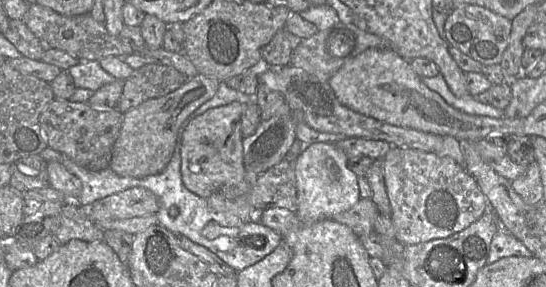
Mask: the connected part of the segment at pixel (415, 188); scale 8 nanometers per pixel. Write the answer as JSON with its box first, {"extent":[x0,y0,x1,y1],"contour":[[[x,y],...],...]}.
{"extent":[383,147,489,245],"contour":[[[391,147],[384,157],[383,177],[391,206],[390,218],[395,239],[404,245],[447,238],[478,220],[489,206],[472,175],[448,156],[438,156],[436,153],[426,153],[410,148]]]}

